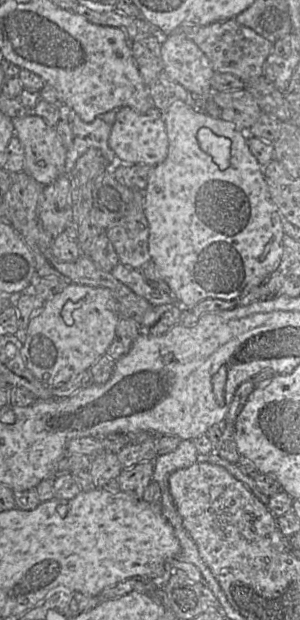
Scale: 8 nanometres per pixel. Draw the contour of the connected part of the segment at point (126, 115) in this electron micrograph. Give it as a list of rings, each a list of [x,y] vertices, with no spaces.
[[[131,107],[118,110],[116,121],[112,125],[109,146],[124,165],[145,164],[156,166],[168,156],[169,140],[166,132],[165,113],[153,107],[142,114]]]

